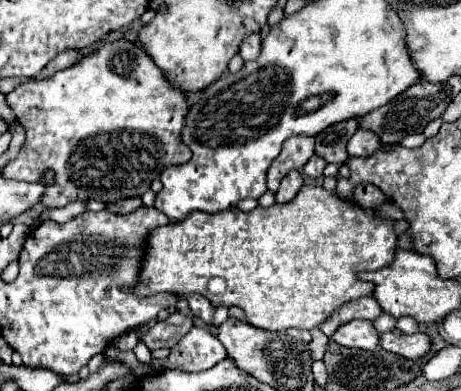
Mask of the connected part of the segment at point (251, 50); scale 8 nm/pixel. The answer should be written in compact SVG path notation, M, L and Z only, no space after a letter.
M256 35L246 37L240 45L240 55L244 57L244 61L254 61L256 57L260 57L260 39L256 39Z

